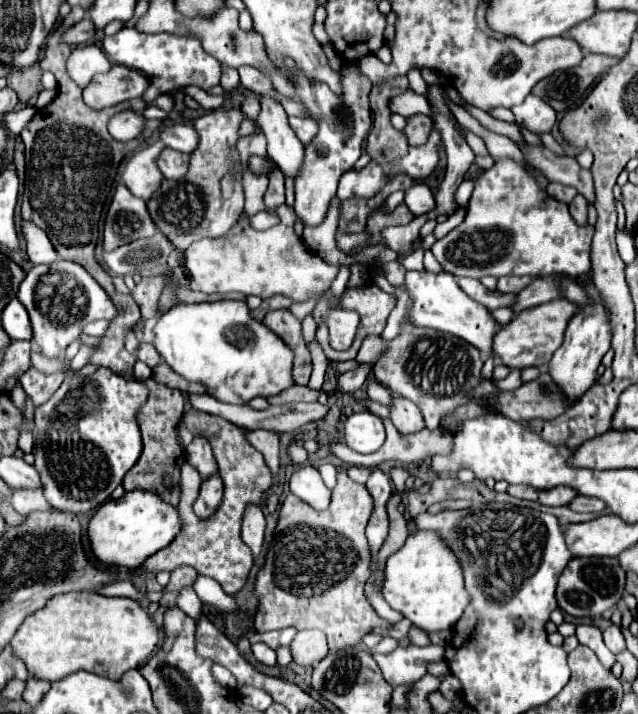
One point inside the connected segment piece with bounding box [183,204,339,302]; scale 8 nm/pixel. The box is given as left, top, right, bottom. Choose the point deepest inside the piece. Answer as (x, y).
(275, 261)

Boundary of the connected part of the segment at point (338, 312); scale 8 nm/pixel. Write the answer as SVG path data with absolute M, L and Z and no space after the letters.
M337 298L335 300L321 300L315 306L313 316L315 316L317 324L329 326L333 348L335 350L347 350L355 338L355 332L359 326L359 316L357 316L357 312L335 308L337 302L339 302Z

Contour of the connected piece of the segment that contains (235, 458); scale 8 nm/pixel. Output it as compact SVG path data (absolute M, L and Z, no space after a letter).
M189 408L189 410L183 412L181 424L185 424L193 432L193 436L201 434L209 440L213 456L219 464L219 476L225 484L225 498L223 498L219 510L207 520L197 518L195 512L191 512L189 506L179 504L179 512L181 512L181 520L183 520L181 532L175 536L175 540L169 546L165 546L163 550L159 550L151 558L147 558L141 568L157 574L159 570L171 572L173 568L177 568L181 564L189 564L197 570L197 574L203 574L203 576L209 576L209 578L217 580L221 584L223 592L233 596L245 586L247 576L249 576L251 566L253 566L251 550L241 540L243 510L249 502L263 504L265 494L271 488L271 470L267 468L267 464L263 460L263 454L257 452L245 440L245 434L243 434L245 428L241 428L237 424L231 424L231 422L219 418L219 416L211 416L211 414L205 414L205 412L195 412L195 408Z

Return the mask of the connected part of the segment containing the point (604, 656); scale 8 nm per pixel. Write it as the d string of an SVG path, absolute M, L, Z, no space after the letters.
M579 624L579 626L577 626L577 638L579 638L581 644L589 646L589 648L597 654L599 662L601 662L607 670L615 664L615 656L613 656L613 654L609 652L609 648L603 644L603 636L601 636L601 630L599 630L599 628L587 626L587 624Z

